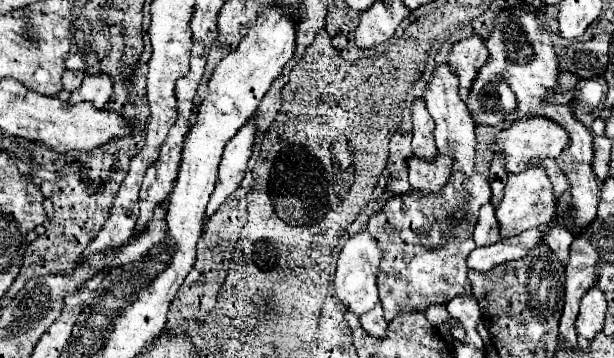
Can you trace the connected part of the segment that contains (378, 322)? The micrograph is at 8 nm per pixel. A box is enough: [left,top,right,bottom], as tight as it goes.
[360,302,388,338]

